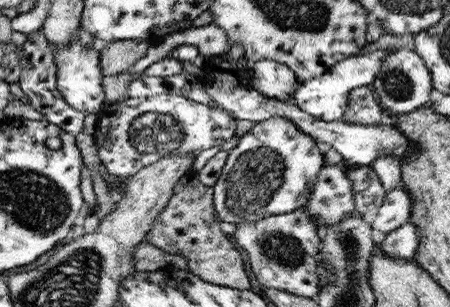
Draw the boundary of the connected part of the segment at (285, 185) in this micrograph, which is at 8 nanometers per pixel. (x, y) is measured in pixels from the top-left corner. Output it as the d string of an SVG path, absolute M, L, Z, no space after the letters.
M271 117L256 123L239 139L238 144L229 150L224 171L213 185L216 220L236 226L245 221L264 220L265 217L282 215L302 208L309 201L310 192L318 181L322 165L324 155L318 149L318 142L288 117Z

